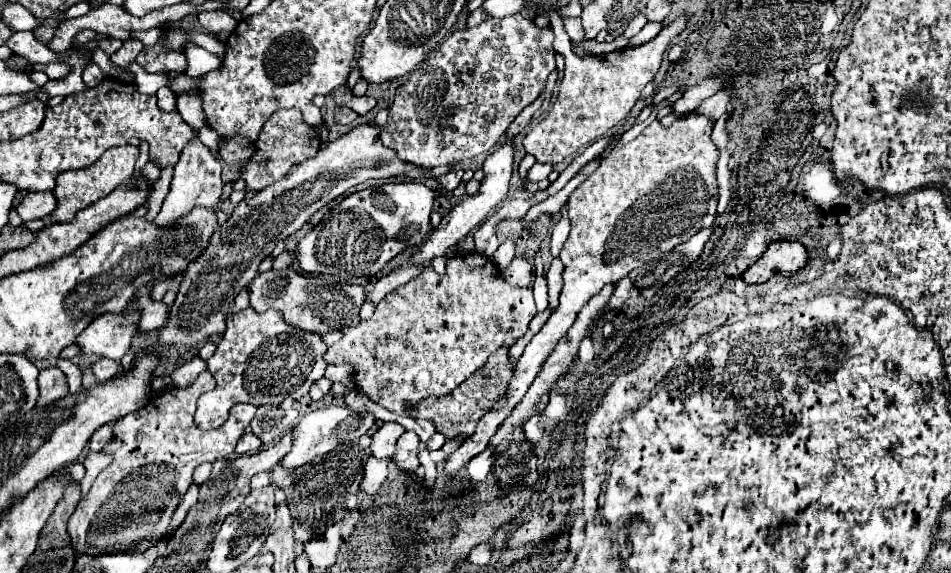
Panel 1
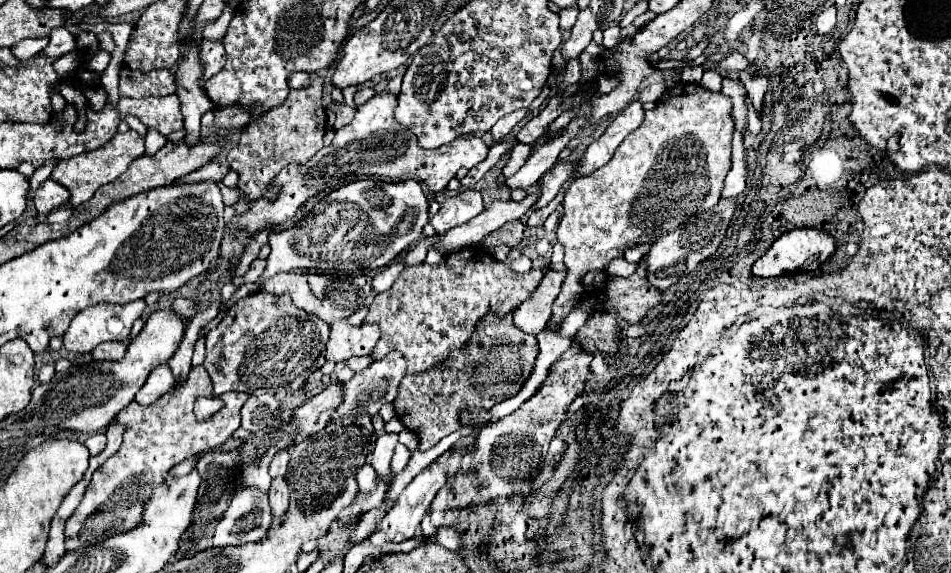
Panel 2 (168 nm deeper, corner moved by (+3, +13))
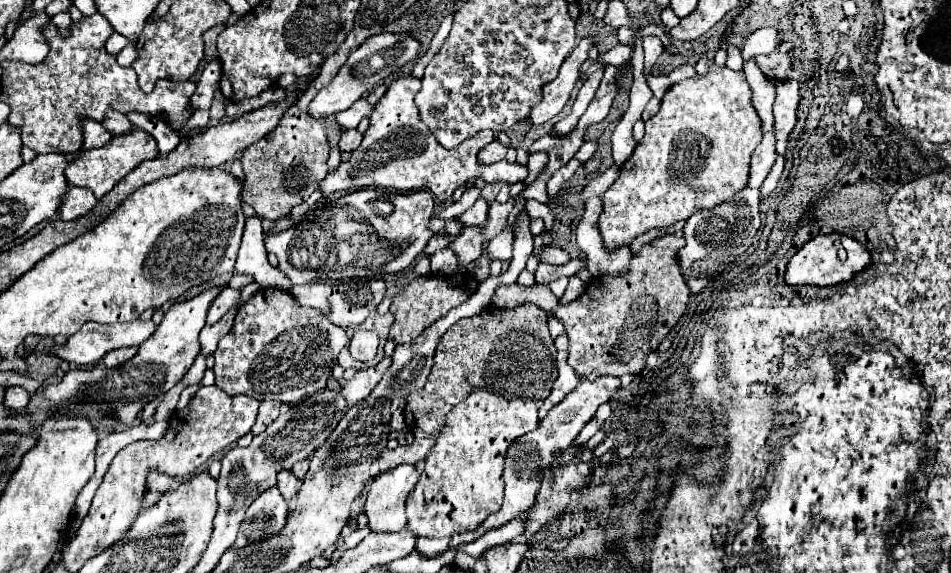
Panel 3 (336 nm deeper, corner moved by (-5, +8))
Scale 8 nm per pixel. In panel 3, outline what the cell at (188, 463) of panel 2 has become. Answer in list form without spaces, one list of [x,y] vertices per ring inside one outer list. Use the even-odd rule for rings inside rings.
[[[151,470],[147,477],[146,487],[149,492],[166,492],[177,486],[178,483],[175,478],[171,478],[167,474],[161,474],[161,472],[155,472],[155,470]]]

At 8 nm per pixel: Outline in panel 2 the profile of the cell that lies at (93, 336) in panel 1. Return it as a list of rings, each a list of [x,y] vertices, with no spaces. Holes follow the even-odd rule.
[[[145,299],[133,301],[129,305],[93,305],[85,311],[81,311],[77,317],[73,317],[67,333],[63,335],[63,343],[67,351],[75,353],[89,353],[103,341],[123,341],[129,337],[133,321],[139,318],[145,309]]]

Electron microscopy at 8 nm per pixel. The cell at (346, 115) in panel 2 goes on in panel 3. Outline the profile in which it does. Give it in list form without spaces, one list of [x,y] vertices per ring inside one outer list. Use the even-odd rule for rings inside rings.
[[[351,128],[351,130],[345,130],[343,134],[341,134],[341,140],[339,140],[339,150],[341,152],[353,152],[353,150],[357,150],[357,146],[361,144],[361,134],[355,130],[355,128]]]

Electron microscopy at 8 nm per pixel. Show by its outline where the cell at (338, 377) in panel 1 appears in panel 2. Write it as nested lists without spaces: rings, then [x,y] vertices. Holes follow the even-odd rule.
[[[335,321],[331,325],[331,337],[327,341],[325,359],[341,363],[353,355],[369,355],[379,341],[379,329],[377,325],[359,325],[359,327],[347,325],[345,321]]]

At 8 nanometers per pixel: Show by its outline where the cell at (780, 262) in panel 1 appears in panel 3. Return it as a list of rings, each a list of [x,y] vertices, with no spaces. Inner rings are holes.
[[[825,234],[809,240],[787,264],[785,282],[795,286],[835,286],[841,282],[849,282],[855,274],[867,270],[871,266],[871,252],[861,246],[855,238],[841,236],[841,234]],[[839,246],[843,248],[845,256],[839,256]]]

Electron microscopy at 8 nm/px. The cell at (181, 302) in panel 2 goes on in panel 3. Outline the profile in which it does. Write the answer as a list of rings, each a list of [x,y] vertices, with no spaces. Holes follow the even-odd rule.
[[[227,286],[223,294],[219,294],[219,298],[211,302],[211,308],[207,312],[207,324],[219,322],[233,306],[239,306],[239,290],[233,290]]]

